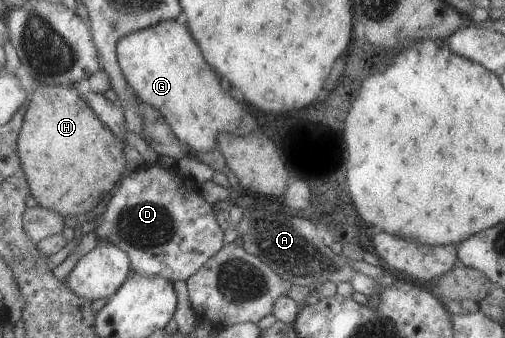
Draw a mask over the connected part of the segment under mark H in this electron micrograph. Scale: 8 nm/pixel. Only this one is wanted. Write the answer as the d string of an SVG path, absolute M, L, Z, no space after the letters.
M38 83L18 135L18 154L38 205L63 217L83 217L111 193L125 173L125 143L88 106L76 85Z

